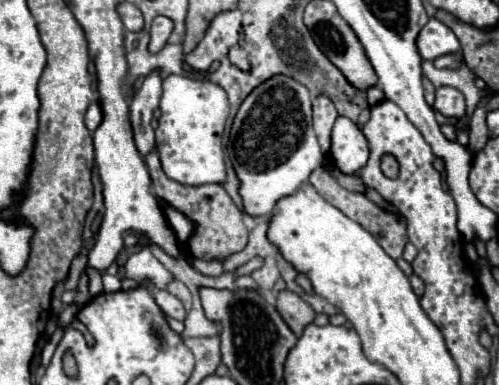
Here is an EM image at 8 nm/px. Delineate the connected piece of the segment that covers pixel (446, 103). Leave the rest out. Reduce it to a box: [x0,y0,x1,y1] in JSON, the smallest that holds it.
[434,86,464,118]

